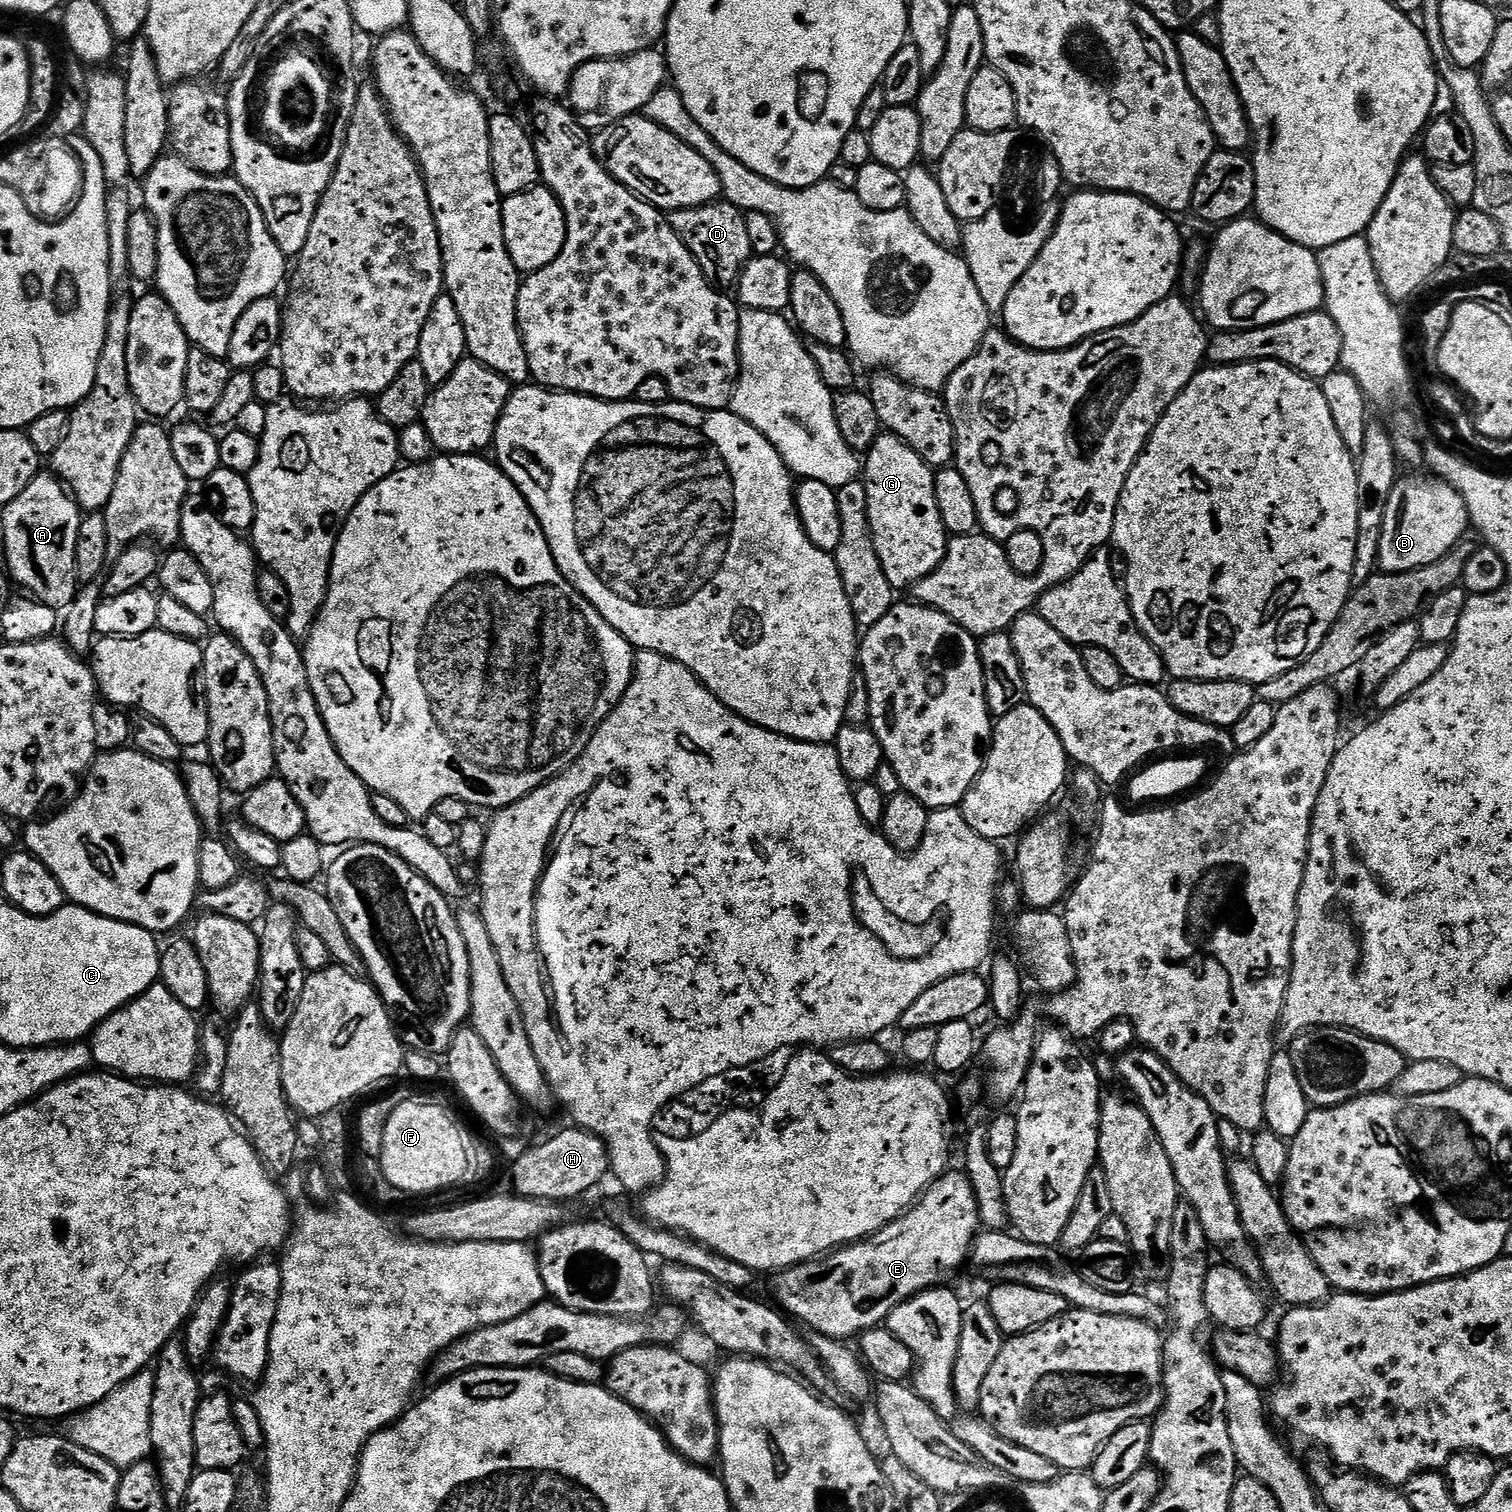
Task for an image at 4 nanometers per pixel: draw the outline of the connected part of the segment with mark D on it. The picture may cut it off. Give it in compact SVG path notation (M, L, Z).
M727 202L703 204L701 208L685 208L671 213L672 229L684 240L692 257L713 286L728 290L739 281L740 272L754 253L751 248L747 218L740 209Z

